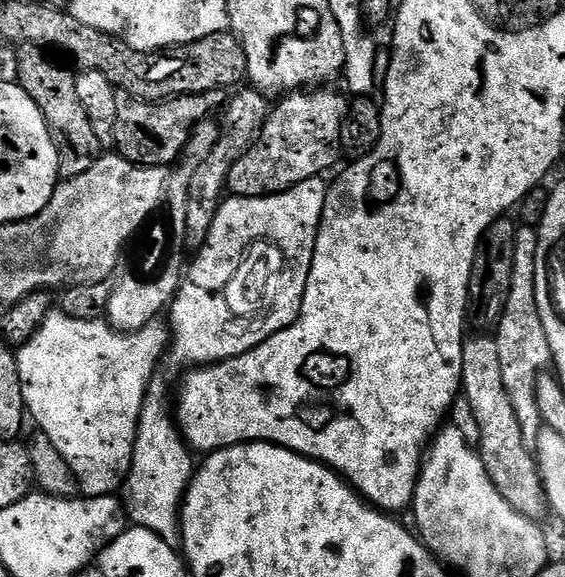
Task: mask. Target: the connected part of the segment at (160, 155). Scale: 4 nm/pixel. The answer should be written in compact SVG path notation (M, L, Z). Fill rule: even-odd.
M117 91L116 101L120 126L115 151L141 168L168 168L184 156L195 128L214 114L211 112L219 113L225 107L226 96L223 91L219 91L149 102L134 98L129 92Z

